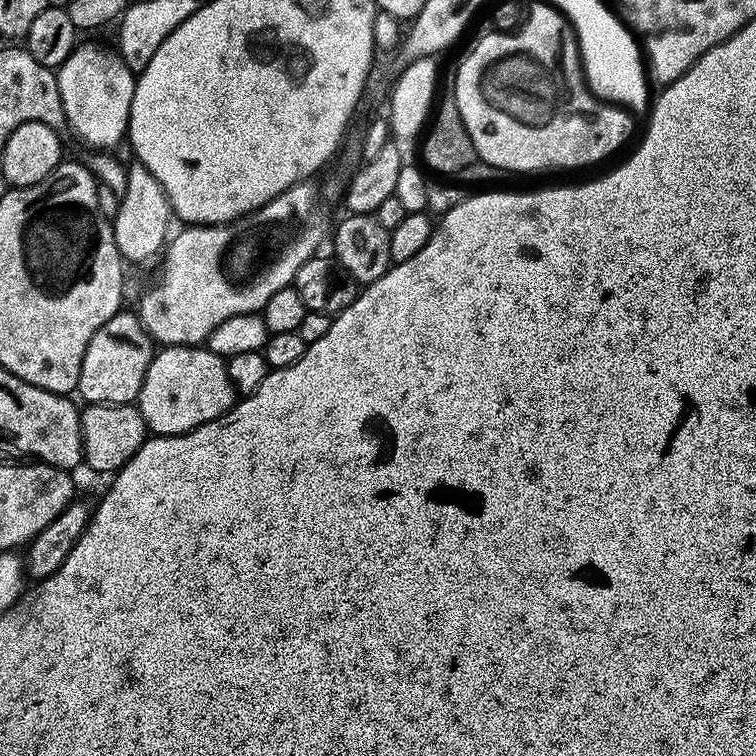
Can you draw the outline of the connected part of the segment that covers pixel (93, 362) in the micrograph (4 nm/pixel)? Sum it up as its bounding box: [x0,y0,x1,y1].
[78,310,154,404]

